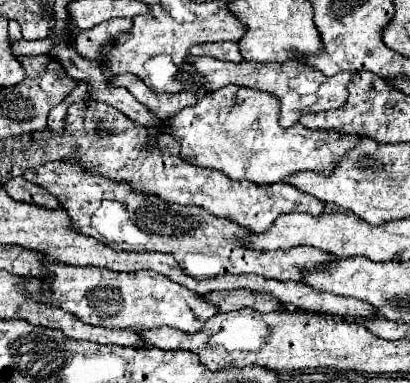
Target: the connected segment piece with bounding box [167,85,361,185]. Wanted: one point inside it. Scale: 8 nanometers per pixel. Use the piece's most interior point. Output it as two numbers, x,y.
236,130

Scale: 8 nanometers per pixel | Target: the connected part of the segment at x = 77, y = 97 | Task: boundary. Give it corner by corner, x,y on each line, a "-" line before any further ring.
77,83
77,89
63,101
65,107
69,107
71,103
77,103
77,101
83,101
83,99
89,99
89,91
91,91
91,85
87,83

